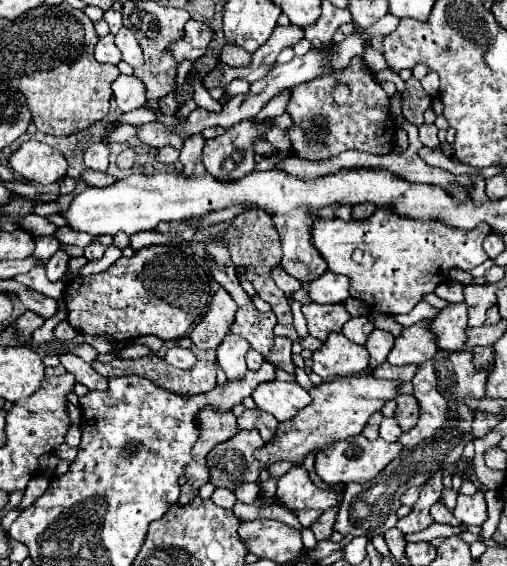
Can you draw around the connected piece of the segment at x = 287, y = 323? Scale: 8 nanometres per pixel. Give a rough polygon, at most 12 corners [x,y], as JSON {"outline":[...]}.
{"outline":[[263,209],[225,229],[229,253],[277,315],[275,335],[297,339],[289,299],[271,279],[281,241]]}

